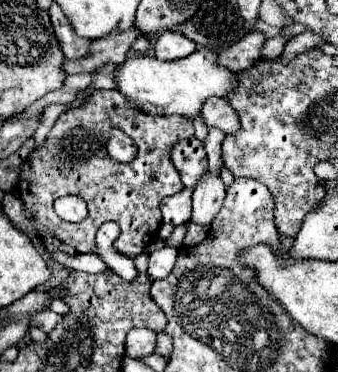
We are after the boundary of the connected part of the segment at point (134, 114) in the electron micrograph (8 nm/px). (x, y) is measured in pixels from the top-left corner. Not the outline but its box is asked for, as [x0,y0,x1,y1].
[16,89,194,257]

